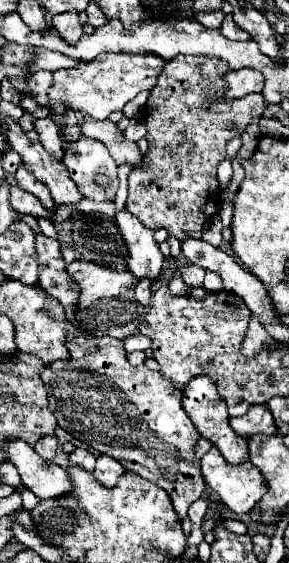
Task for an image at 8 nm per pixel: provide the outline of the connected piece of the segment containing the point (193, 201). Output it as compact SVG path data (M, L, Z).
M178 55L178 57L170 59L170 61L166 61L164 71L158 75L158 83L156 83L156 87L152 89L152 93L150 93L146 105L144 105L144 121L146 121L146 127L148 127L146 139L148 139L150 147L148 147L148 151L146 151L146 155L144 155L144 163L142 163L142 167L132 169L132 173L128 175L128 183L130 183L130 187L128 187L126 209L132 211L132 213L134 213L146 227L164 227L164 229L166 229L172 237L176 237L176 239L186 239L186 237L202 239L202 227L204 227L204 223L206 223L212 215L216 215L216 211L220 209L220 195L218 195L220 191L218 191L218 181L216 181L216 167L226 159L226 147L224 147L224 145L226 145L230 139L240 137L240 135L244 133L244 129L248 127L248 123L250 123L254 117L262 117L264 109L268 107L268 103L266 103L266 99L264 99L262 93L252 93L252 95L246 95L246 97L242 97L242 99L222 99L222 101L220 101L220 99L214 99L212 105L210 105L210 111L208 111L208 109L204 107L206 95L210 93L210 97L212 97L212 91L218 93L218 89L220 89L220 85L222 85L222 81L220 81L220 73L222 73L222 71L226 73L226 71L228 71L228 65L226 65L224 61L214 59L214 57Z

